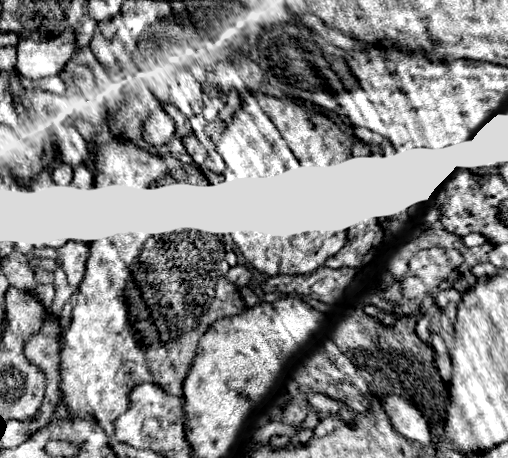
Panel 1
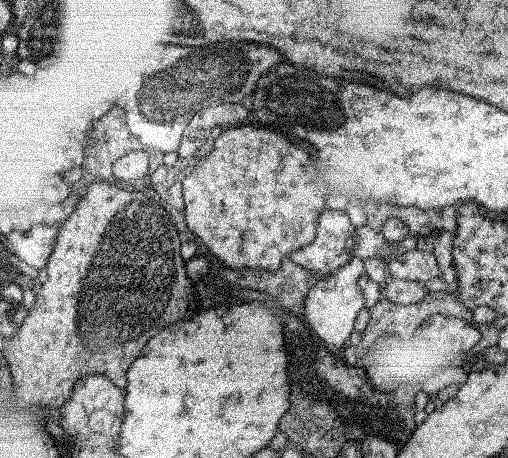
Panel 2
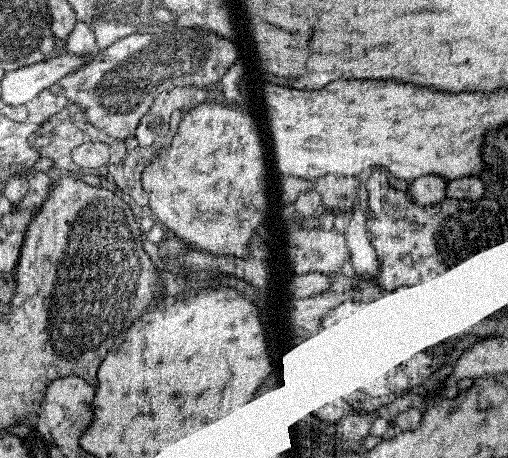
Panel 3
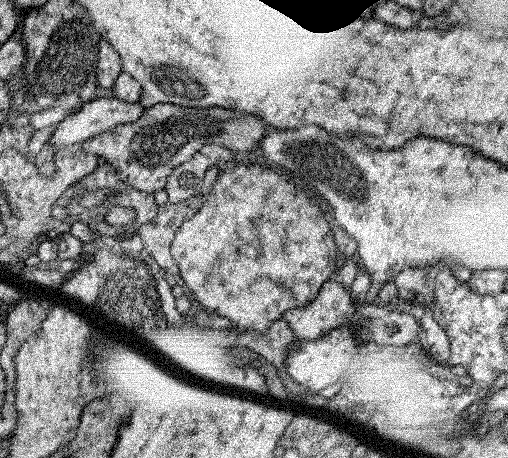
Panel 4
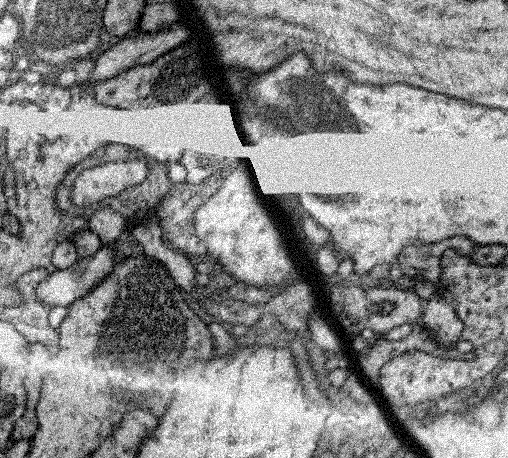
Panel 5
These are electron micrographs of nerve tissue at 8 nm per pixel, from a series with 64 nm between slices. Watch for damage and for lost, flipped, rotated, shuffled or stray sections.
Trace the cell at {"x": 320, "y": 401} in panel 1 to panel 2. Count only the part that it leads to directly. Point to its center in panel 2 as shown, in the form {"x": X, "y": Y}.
{"x": 292, "y": 457}

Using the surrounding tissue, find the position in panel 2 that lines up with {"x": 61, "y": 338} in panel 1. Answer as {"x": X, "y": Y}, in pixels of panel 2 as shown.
{"x": 20, "y": 329}

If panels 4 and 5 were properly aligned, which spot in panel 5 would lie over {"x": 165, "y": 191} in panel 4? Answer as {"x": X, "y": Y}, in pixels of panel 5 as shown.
{"x": 186, "y": 170}

